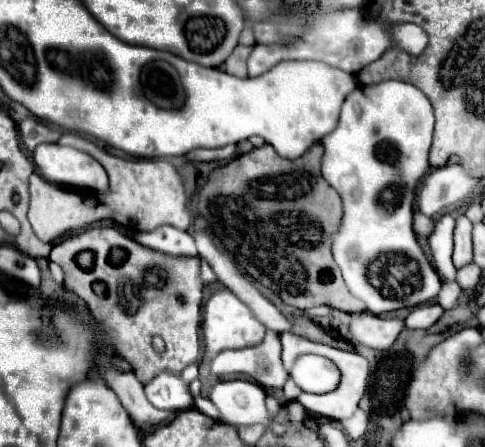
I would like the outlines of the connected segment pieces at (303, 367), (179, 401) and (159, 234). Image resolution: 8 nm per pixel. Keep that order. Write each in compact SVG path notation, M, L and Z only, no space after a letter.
M302 355L294 361L290 379L306 393L328 393L340 381L336 365L320 355Z
M160 373L144 385L148 401L164 411L184 411L192 407L192 395L180 375Z
M158 227L150 233L132 231L130 237L138 241L142 247L160 251L170 257L196 257L194 239L186 231L180 231L174 227Z

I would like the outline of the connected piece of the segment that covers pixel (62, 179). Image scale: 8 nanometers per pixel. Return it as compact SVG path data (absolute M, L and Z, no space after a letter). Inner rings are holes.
M42 143L34 149L32 161L36 173L50 183L74 189L88 189L94 193L108 191L108 177L102 165L94 157L74 147Z

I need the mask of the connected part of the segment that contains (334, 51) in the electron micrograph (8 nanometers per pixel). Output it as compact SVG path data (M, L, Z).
M356 8L360 13L336 13L324 15L322 19L314 21L310 25L310 33L306 39L296 39L290 43L278 43L278 45L254 45L250 57L248 57L248 75L258 77L266 71L270 71L280 61L322 61L332 67L338 67L346 73L356 75L360 69L364 69L368 63L376 61L388 47L392 47L392 41L396 47L404 49L410 55L420 55L426 47L426 33L414 25L414 23L402 23L394 25L394 31L390 31L386 25L382 25L378 19L365 18L364 8Z

